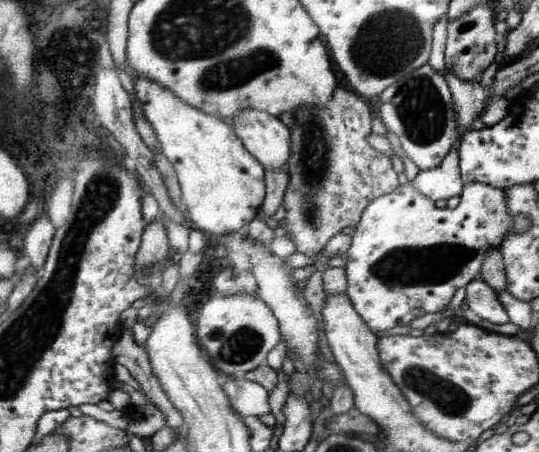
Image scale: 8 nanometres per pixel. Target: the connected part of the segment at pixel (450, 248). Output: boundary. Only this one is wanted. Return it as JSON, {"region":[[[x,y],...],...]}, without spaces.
{"region":[[[411,183],[400,185],[391,193],[380,195],[378,198],[372,199],[371,203],[363,210],[358,226],[354,227],[352,234],[352,242],[347,253],[349,261],[344,265],[348,275],[348,286],[346,294],[351,300],[355,311],[360,314],[361,319],[369,326],[373,333],[379,331],[387,331],[397,325],[408,325],[408,323],[416,317],[422,316],[425,313],[437,313],[448,307],[453,294],[459,287],[465,287],[473,278],[478,276],[481,269],[481,264],[486,258],[490,247],[500,247],[500,243],[504,240],[507,232],[513,232],[511,224],[514,222],[514,217],[510,214],[507,207],[507,196],[503,190],[496,187],[491,187],[485,183],[468,183],[462,187],[460,195],[461,201],[454,209],[437,208],[435,202],[419,193]]]}

